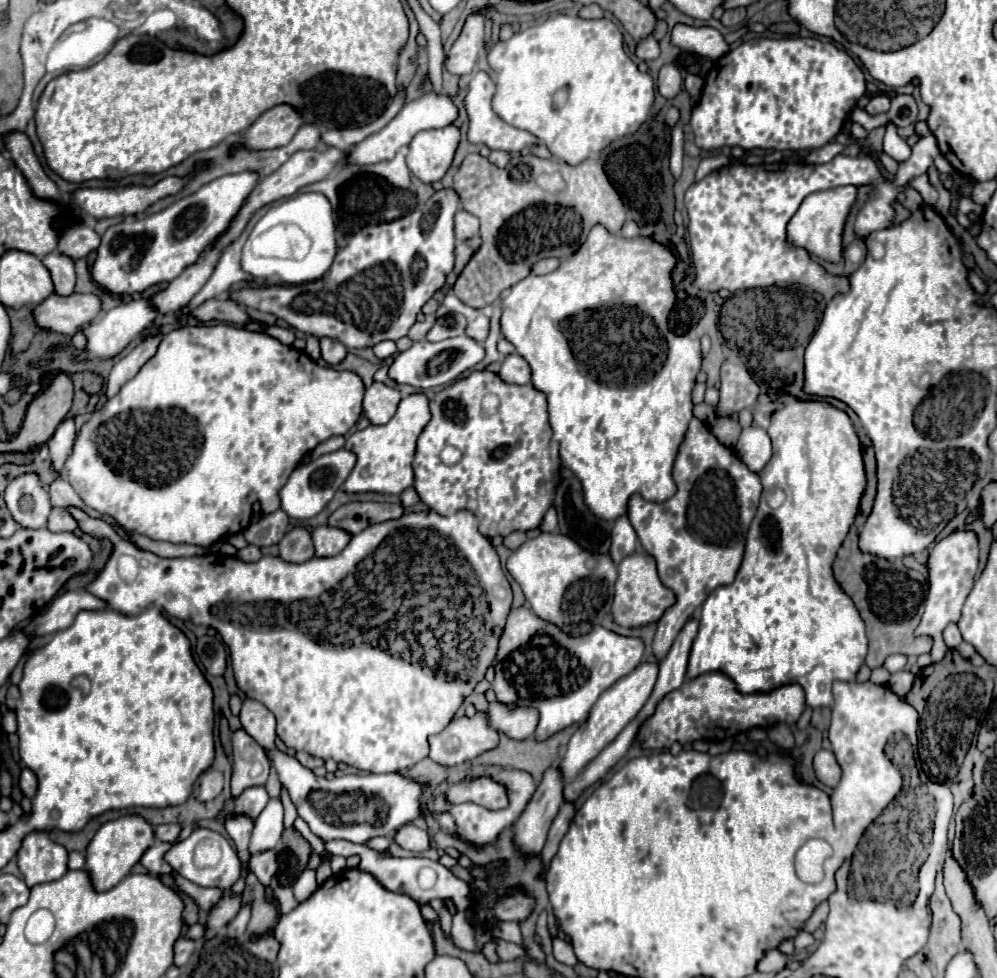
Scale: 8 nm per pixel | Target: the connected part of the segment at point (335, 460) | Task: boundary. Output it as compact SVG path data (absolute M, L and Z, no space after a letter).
M340 448L336 452L330 452L330 454L324 454L308 464L302 464L298 466L292 476L288 478L286 486L280 490L280 502L282 502L282 510L290 516L290 518L296 518L296 520L306 520L306 518L312 518L316 516L318 512L322 512L322 508L332 500L332 496L336 494L336 490L344 484L344 480L348 478L348 474L352 472L356 464L356 456L346 450L346 448Z

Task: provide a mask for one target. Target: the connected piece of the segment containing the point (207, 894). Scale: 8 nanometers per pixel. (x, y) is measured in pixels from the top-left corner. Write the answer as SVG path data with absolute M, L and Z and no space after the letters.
M174 872L174 878L176 878L176 882L180 884L180 888L188 894L188 896L192 896L196 902L198 902L198 906L200 906L200 910L210 910L210 908L214 908L214 904L218 904L218 900L222 898L222 888L202 888L202 886L196 886L196 884L192 884L190 880L184 880L184 878L180 878L176 872Z

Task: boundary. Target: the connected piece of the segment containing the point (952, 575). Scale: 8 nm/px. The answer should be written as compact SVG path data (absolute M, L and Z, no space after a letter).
M962 528L962 530L952 530L946 538L938 540L926 558L930 590L928 590L926 610L916 628L916 636L928 636L934 640L932 654L938 656L938 658L932 658L934 662L942 660L944 652L948 650L948 646L942 642L944 628L950 622L958 622L962 604L964 604L966 596L970 594L970 588L974 588L974 576L978 572L978 554L980 554L980 550L978 550L976 532L970 528Z

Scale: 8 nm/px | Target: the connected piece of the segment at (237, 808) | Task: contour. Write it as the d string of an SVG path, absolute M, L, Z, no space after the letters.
M252 786L252 788L246 788L244 794L236 798L236 804L228 804L228 802L226 802L224 812L220 814L218 820L224 822L224 816L226 816L228 812L244 812L244 814L256 818L256 816L264 810L268 798L270 798L270 796L268 796L268 792L266 792L264 786Z

